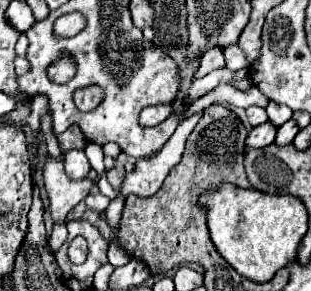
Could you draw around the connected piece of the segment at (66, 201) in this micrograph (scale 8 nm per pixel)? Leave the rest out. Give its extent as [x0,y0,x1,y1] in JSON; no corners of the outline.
[43,158,89,224]

